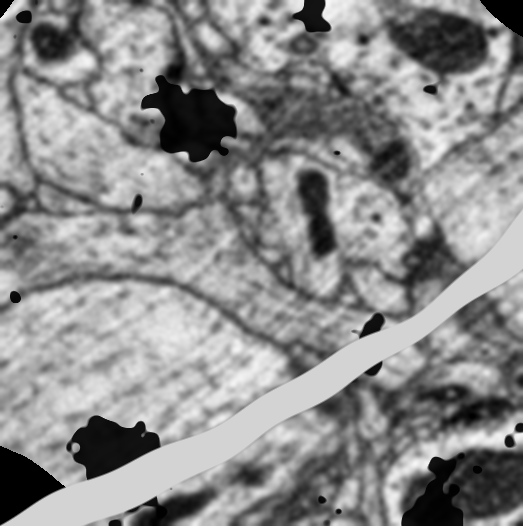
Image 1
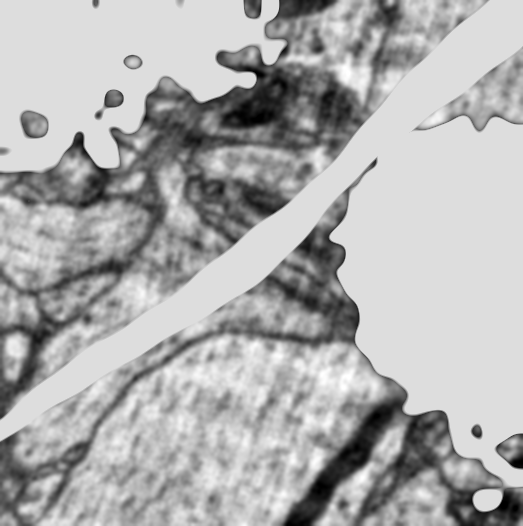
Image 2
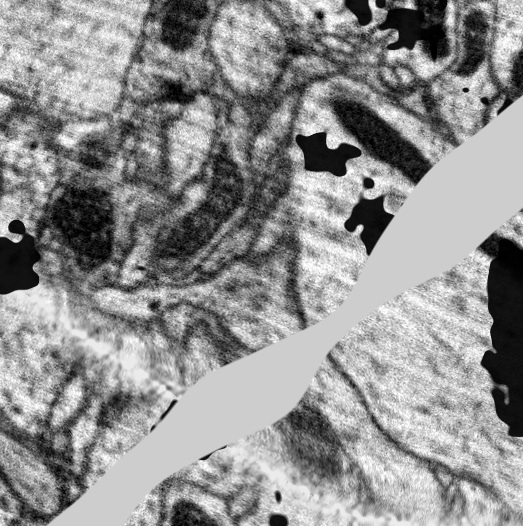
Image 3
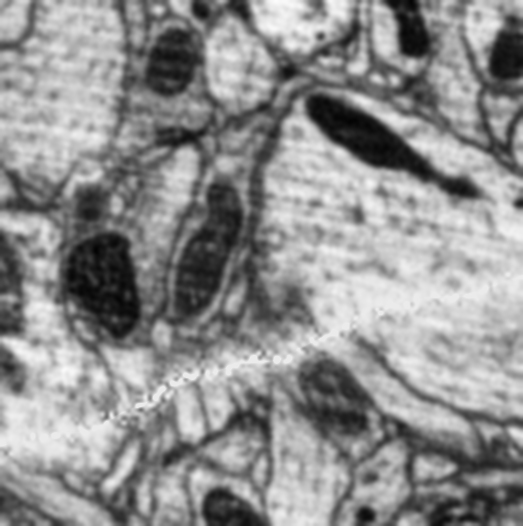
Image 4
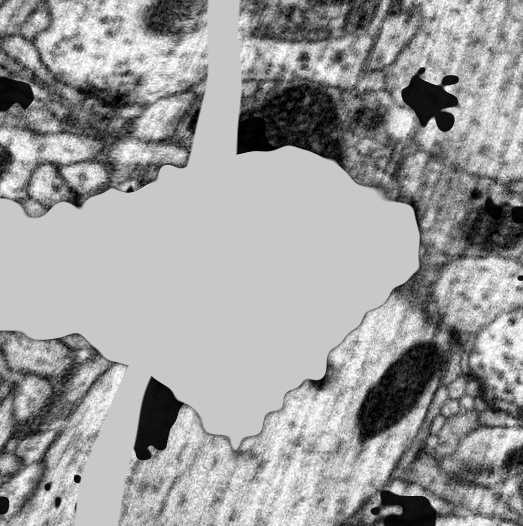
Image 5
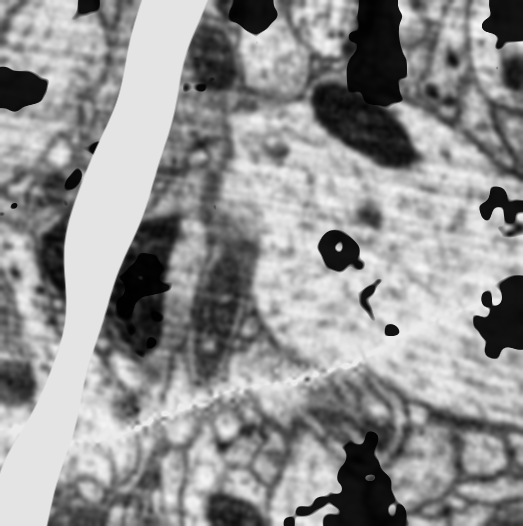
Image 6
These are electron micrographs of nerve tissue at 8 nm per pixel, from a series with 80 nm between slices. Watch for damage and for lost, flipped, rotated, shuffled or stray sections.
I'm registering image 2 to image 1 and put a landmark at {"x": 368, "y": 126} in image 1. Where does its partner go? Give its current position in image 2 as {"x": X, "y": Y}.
{"x": 297, "y": 91}

